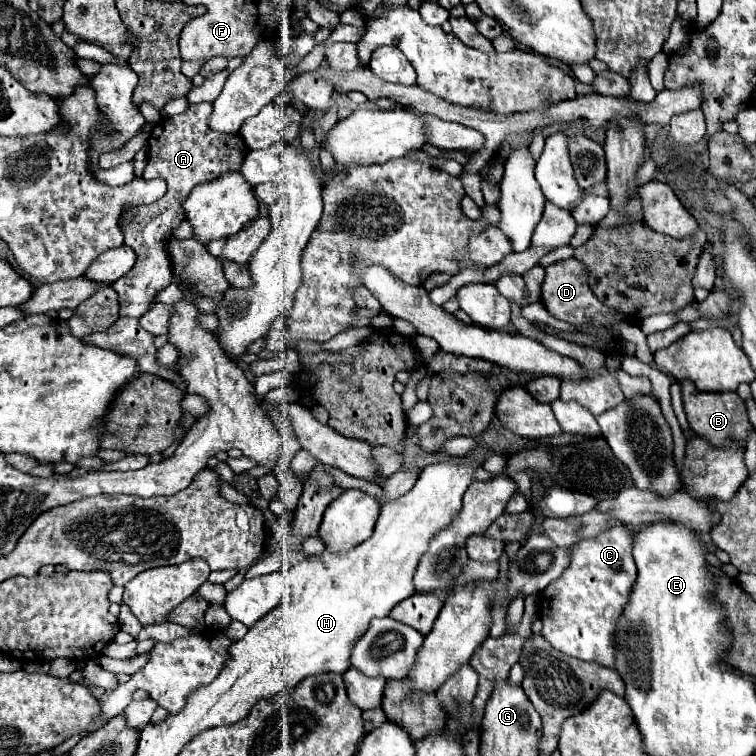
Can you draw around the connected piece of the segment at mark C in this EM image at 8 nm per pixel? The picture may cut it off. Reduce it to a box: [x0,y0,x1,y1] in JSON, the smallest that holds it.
[539,524,637,666]

